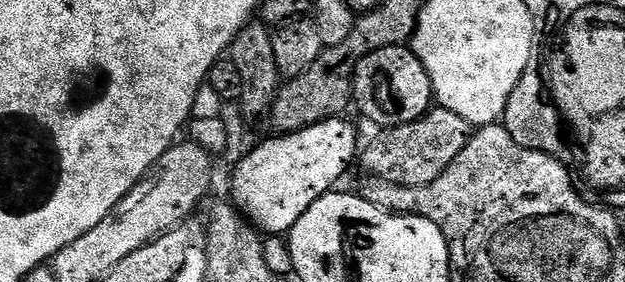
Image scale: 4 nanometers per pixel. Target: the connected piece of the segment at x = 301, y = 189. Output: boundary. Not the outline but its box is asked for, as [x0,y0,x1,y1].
[232,117,360,235]

